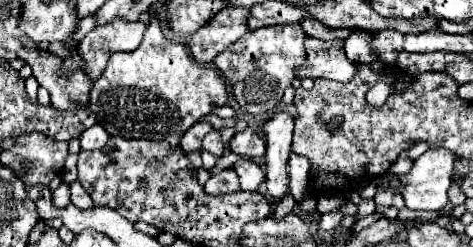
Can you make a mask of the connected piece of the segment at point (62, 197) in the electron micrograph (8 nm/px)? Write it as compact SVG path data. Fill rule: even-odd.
M60 183L60 187L54 191L54 205L66 207L70 203L70 187L68 183Z

